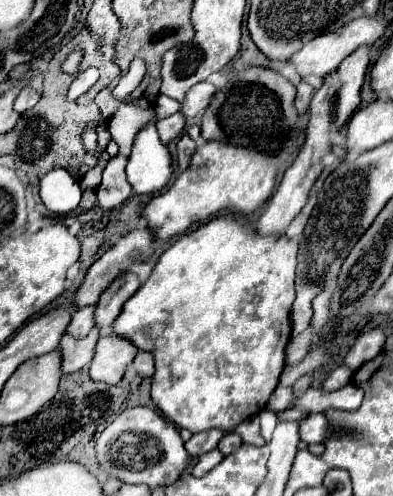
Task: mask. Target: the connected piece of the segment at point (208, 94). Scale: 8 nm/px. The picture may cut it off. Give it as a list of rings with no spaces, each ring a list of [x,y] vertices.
[[[198,83],[194,85],[188,95],[186,95],[186,101],[182,103],[182,113],[186,117],[196,117],[200,111],[204,111],[210,103],[210,99],[214,97],[216,93],[216,87],[212,83]]]

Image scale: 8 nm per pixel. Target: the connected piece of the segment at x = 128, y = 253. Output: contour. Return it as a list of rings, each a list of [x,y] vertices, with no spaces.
[[[148,229],[132,231],[122,237],[114,247],[110,247],[86,273],[84,283],[72,297],[76,309],[96,305],[100,293],[116,279],[116,275],[124,273],[132,263],[146,261],[154,251],[154,237]]]

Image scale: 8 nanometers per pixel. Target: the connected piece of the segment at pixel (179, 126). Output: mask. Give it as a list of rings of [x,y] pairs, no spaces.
[[[178,111],[178,113],[174,113],[174,115],[166,117],[166,119],[160,119],[156,127],[158,127],[160,139],[162,139],[164,143],[170,143],[172,139],[176,139],[176,137],[182,135],[184,125],[186,125],[186,117]]]

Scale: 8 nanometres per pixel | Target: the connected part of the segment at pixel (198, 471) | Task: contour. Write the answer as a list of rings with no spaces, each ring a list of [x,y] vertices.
[[[218,449],[200,455],[200,461],[198,461],[198,465],[194,467],[192,475],[194,475],[194,477],[204,477],[204,475],[206,475],[208,471],[212,471],[212,469],[222,461],[222,459],[224,459],[224,455],[222,455]]]

